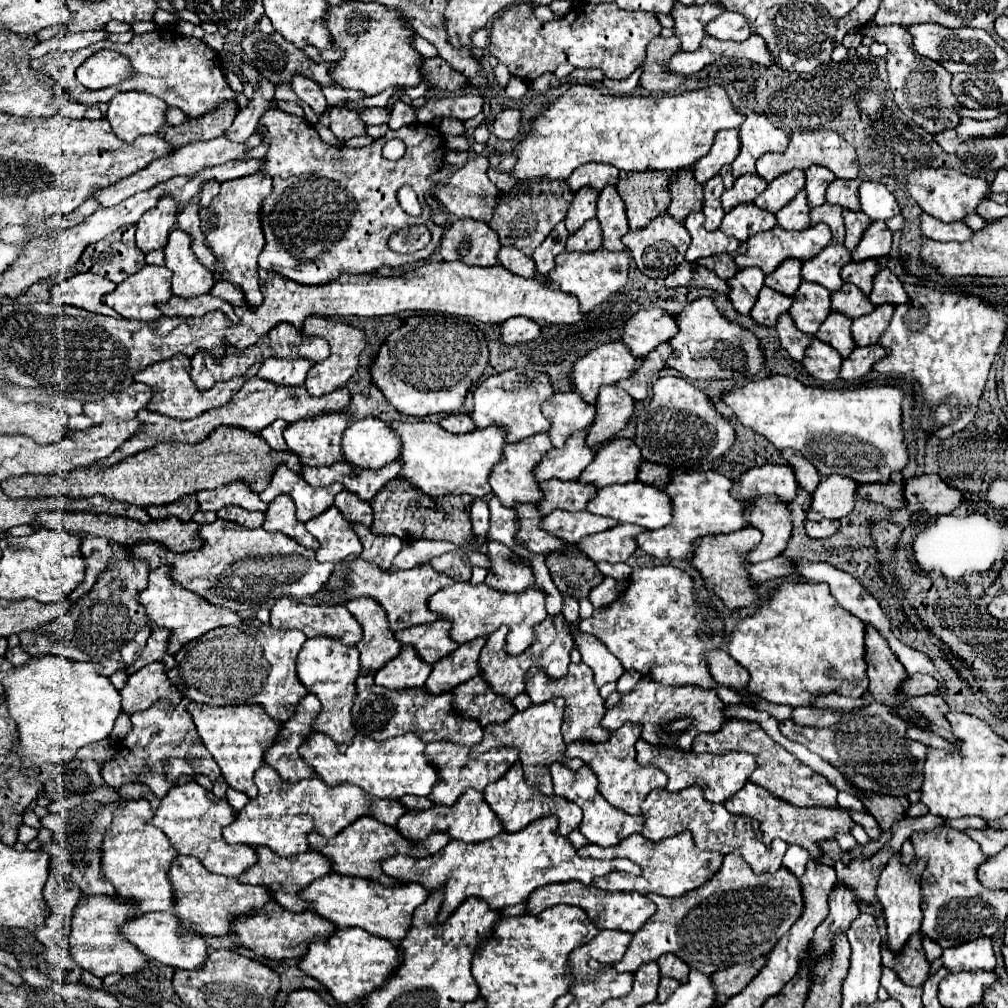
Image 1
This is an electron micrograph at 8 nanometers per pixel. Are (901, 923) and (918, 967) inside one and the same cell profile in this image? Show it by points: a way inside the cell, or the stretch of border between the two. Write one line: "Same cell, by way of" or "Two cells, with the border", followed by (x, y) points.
Two cells, with the border (883, 917), (887, 926), (887, 947), (891, 950), (891, 953), (901, 954), (902, 950), (905, 950), (906, 942), (914, 934), (921, 933)

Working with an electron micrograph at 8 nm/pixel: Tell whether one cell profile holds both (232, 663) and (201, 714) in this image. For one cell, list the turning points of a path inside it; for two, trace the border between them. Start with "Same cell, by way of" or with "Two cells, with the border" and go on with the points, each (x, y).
Two cells, with the border (193, 701), (219, 707), (259, 704), (263, 706), (263, 709), (266, 709), (266, 712), (272, 718), (282, 722)

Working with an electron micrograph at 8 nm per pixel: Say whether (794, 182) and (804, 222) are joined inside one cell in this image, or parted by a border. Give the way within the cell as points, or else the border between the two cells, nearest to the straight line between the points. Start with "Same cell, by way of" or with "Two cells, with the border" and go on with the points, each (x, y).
Two cells, with the border (775, 213), (778, 213), (800, 190), (804, 189)

